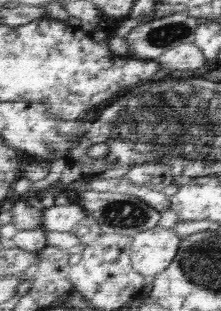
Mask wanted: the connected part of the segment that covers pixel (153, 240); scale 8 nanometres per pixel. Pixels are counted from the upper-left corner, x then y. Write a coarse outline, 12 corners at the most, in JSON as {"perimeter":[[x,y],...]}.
{"perimeter":[[156,225],[135,235],[132,268],[157,277],[182,238]]}

